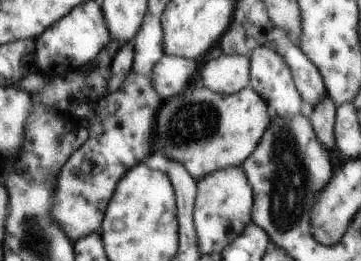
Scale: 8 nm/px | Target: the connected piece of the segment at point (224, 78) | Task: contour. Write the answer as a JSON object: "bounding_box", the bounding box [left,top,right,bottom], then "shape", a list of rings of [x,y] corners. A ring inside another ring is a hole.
{"bounding_box":[197,55,250,94],"shape":[[[221,55],[209,61],[197,81],[210,91],[223,94],[239,93],[250,86],[248,55]]]}

